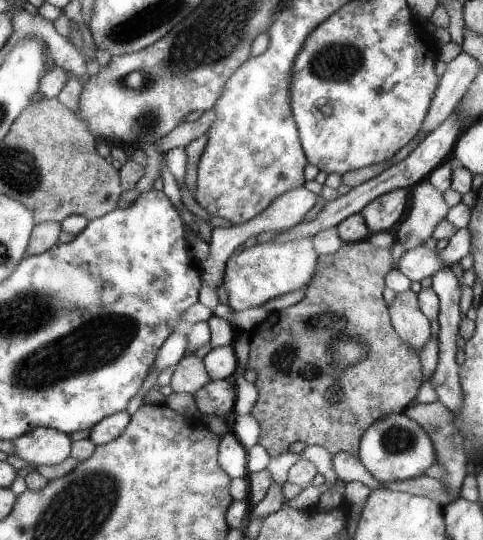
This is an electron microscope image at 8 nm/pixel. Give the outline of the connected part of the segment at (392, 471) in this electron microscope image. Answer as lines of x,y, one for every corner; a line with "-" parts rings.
400,414
384,415
368,427
358,447
362,464
378,482
392,483
425,475
424,471
436,464
435,447
420,424
410,417

